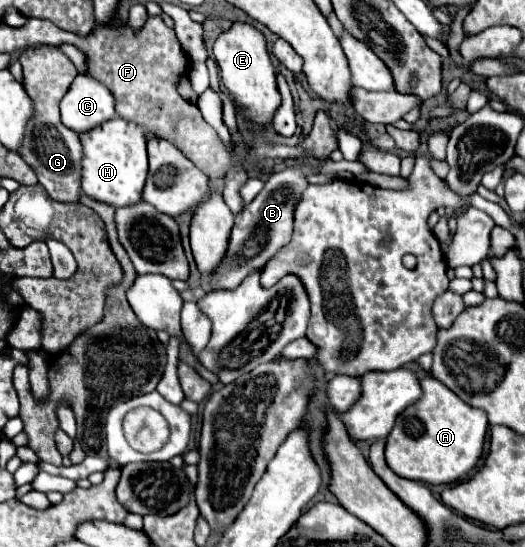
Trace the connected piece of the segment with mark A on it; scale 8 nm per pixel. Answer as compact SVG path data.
M433 377L421 379L423 397L409 405L387 435L387 465L399 477L427 485L451 485L465 479L479 463L487 437L487 413L461 401L451 389Z

